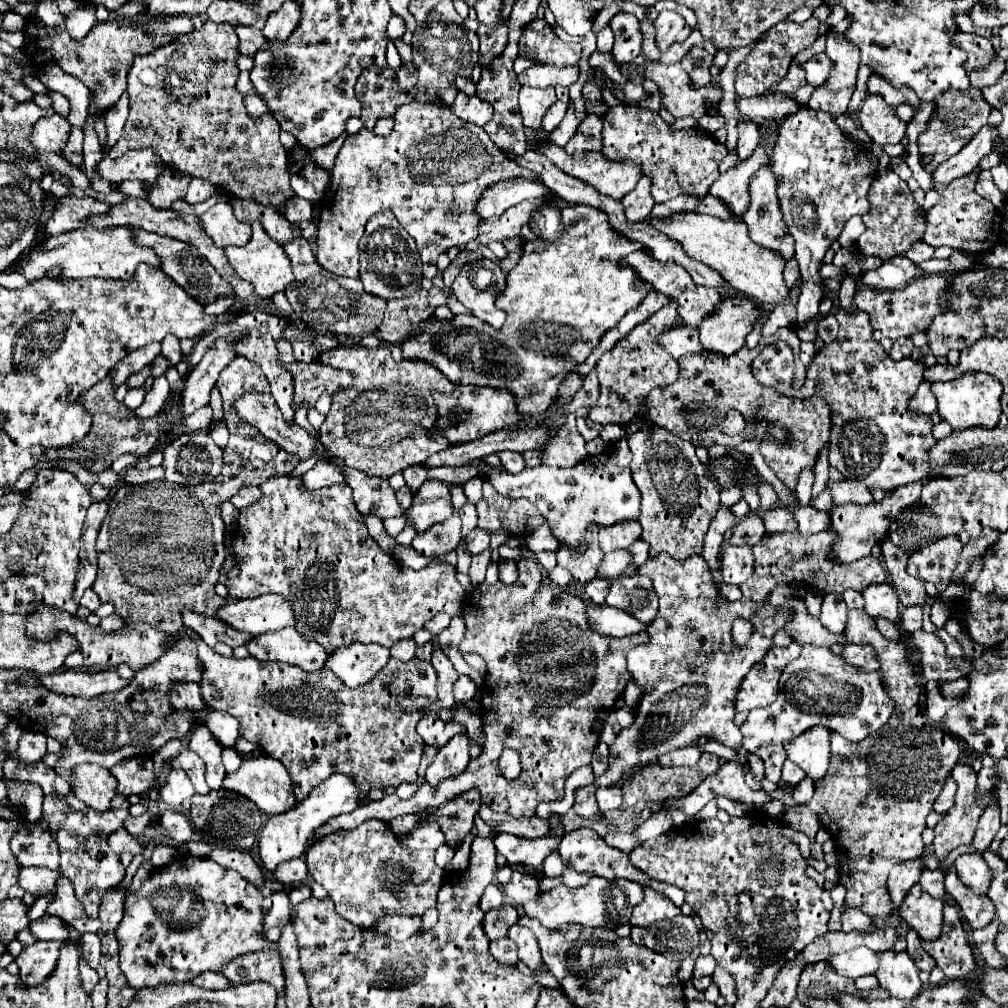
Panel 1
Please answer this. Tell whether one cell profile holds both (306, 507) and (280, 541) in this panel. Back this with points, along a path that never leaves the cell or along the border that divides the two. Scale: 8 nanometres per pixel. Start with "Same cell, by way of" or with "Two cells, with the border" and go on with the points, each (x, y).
Same cell, by way of (280, 528)

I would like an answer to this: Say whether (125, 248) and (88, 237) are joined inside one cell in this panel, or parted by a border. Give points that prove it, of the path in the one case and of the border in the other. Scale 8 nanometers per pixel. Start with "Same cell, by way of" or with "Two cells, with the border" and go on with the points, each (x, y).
Same cell, by way of (107, 245)

